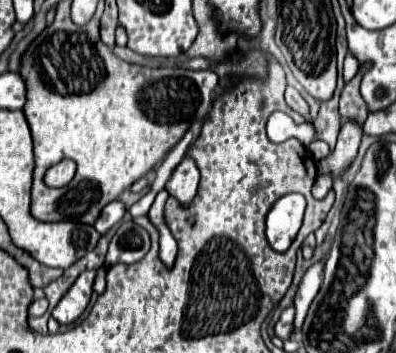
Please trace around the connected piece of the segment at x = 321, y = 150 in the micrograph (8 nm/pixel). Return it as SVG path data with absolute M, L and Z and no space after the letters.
M319 139L308 145L308 151L310 151L314 159L324 159L324 157L326 157L326 155L330 153L330 149L328 149L328 145L326 145L326 142Z

